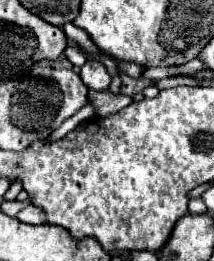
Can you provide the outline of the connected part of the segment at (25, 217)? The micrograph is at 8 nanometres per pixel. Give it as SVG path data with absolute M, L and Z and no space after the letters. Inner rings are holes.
M27 205L23 211L17 213L17 219L23 223L31 223L31 225L41 225L45 223L45 211L37 209L35 205Z

